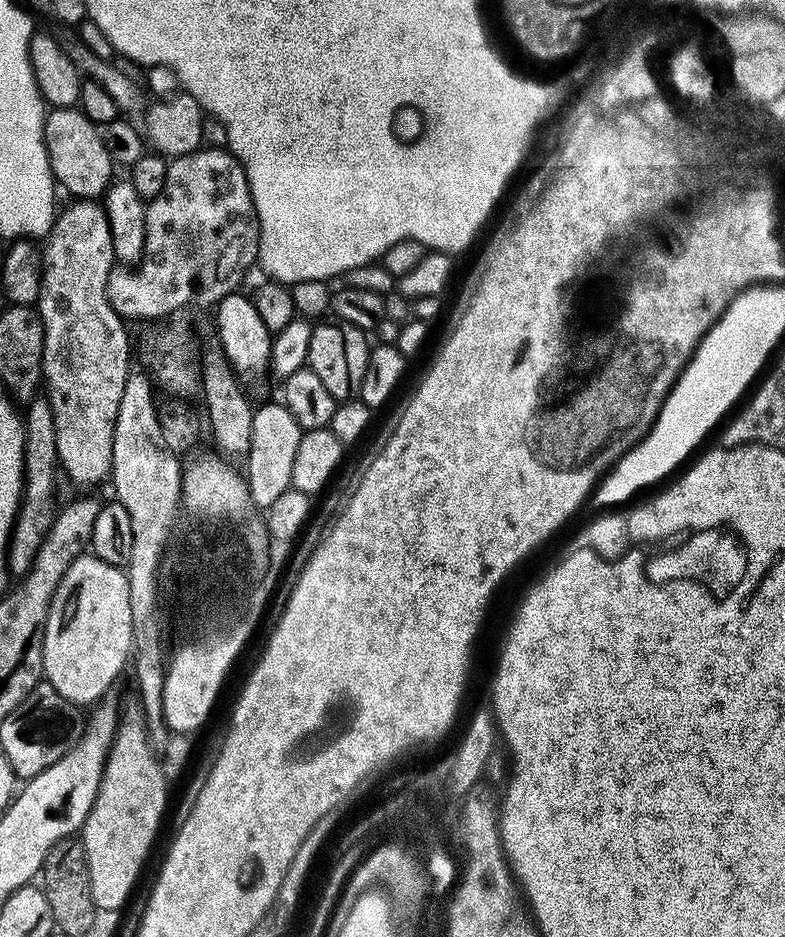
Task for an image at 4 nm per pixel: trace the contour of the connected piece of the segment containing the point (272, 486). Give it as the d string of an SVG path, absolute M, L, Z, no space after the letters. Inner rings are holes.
M283 402L264 404L253 411L250 426L250 450L246 457L246 465L248 464L246 479L248 493L257 509L267 510L270 506L274 506L276 499L286 494L292 487L294 453L298 451L301 435L302 430L298 422L294 422L294 414L286 410Z

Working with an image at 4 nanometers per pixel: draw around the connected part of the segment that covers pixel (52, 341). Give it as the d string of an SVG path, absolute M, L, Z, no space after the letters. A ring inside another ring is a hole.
M78 200L74 205L64 209L57 215L53 221L52 229L45 239L46 246L42 248L42 265L43 280L40 283L39 298L36 303L37 312L40 315L40 320L43 323L44 344L43 344L43 377L42 384L45 397L51 407L51 414L54 416L55 428L55 448L57 461L61 469L68 474L69 478L80 486L94 486L104 481L109 477L112 448L113 448L113 431L115 429L115 420L117 418L120 400L124 392L127 374L131 367L130 361L130 344L132 348L132 340L128 338L126 332L127 325L123 317L117 315L115 308L112 305L111 295L108 291L108 282L111 275L113 275L116 259L114 257L114 241L112 239L112 232L105 211L105 207L92 200Z

